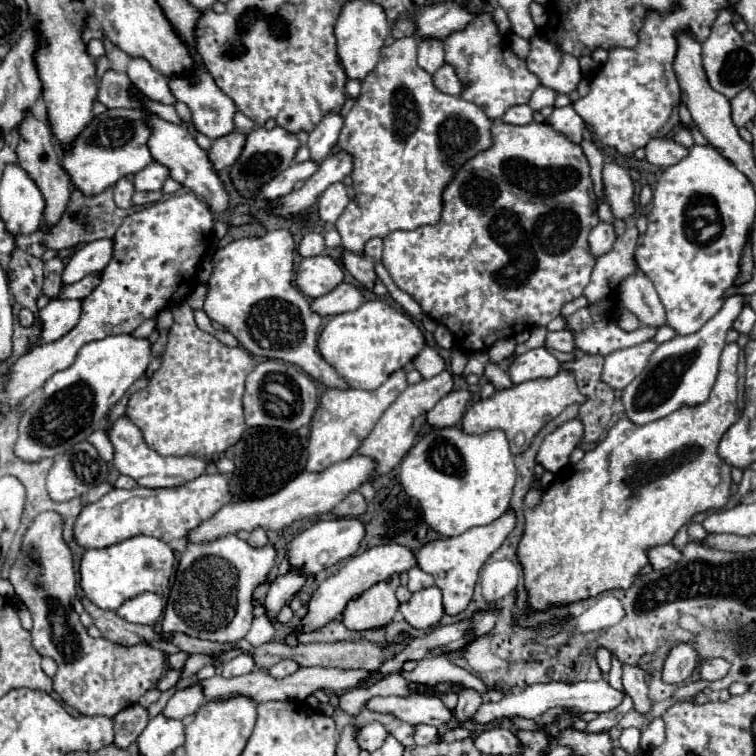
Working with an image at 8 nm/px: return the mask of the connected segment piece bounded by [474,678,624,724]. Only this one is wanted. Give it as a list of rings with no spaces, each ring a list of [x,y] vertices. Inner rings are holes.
[[[604,678],[598,682],[576,682],[576,684],[566,684],[566,682],[548,682],[548,684],[532,684],[524,690],[518,690],[514,694],[508,694],[504,700],[500,702],[484,702],[478,712],[474,714],[474,722],[480,724],[488,724],[492,720],[504,720],[504,718],[512,718],[512,716],[524,716],[524,718],[534,718],[538,720],[542,712],[546,712],[548,708],[554,706],[572,706],[578,708],[582,712],[610,712],[612,708],[616,708],[624,698],[624,692],[614,690]]]

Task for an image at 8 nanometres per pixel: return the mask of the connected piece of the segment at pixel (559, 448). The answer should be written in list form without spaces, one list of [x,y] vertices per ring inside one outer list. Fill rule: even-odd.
[[[578,418],[568,420],[566,424],[562,424],[544,438],[536,456],[536,464],[540,464],[546,472],[558,474],[562,468],[570,464],[570,454],[580,442],[582,442],[582,424],[578,424]]]

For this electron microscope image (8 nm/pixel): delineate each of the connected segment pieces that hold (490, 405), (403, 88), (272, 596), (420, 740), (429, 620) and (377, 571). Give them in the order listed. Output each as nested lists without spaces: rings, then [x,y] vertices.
[[[560,372],[554,378],[522,382],[510,390],[498,390],[488,400],[478,400],[466,410],[460,426],[464,432],[470,432],[470,434],[502,430],[510,442],[510,452],[522,454],[530,446],[534,436],[540,432],[540,428],[548,422],[548,418],[550,420],[556,418],[572,402],[582,404],[585,401],[586,397],[576,388],[574,376],[570,372]]]
[[[408,36],[382,48],[378,66],[362,80],[360,98],[344,118],[338,146],[352,156],[354,166],[350,176],[355,196],[334,226],[342,236],[342,246],[350,252],[360,252],[370,238],[384,238],[394,230],[416,230],[422,224],[438,224],[444,210],[442,194],[458,168],[492,144],[492,120],[476,104],[434,88],[432,76],[416,64],[416,40]]]
[[[288,572],[286,576],[276,576],[274,582],[270,584],[270,590],[262,602],[262,606],[266,608],[268,618],[276,618],[280,608],[292,600],[292,596],[304,586],[306,576],[304,574],[296,574],[296,572]]]
[[[418,724],[414,730],[414,740],[418,746],[426,746],[436,740],[436,734],[438,734],[438,728],[428,726],[428,724]]]
[[[436,586],[418,590],[412,594],[412,598],[408,602],[400,604],[400,612],[402,612],[404,620],[418,630],[434,628],[444,614],[442,594]]]
[[[384,544],[384,546],[376,546],[370,548],[358,556],[352,556],[346,564],[340,566],[340,570],[332,576],[328,576],[318,590],[314,592],[314,596],[308,602],[308,612],[306,616],[300,620],[300,624],[296,626],[296,634],[306,634],[306,632],[316,632],[322,626],[326,626],[332,620],[338,620],[346,608],[346,604],[350,600],[356,600],[358,596],[362,596],[362,592],[366,592],[370,586],[386,580],[392,574],[400,574],[400,572],[408,572],[410,568],[416,566],[416,558],[414,552],[398,546],[398,544]]]

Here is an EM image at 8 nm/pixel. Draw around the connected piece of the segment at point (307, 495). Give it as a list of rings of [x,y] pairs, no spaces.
[[[352,456],[344,462],[332,464],[324,472],[312,472],[312,474],[302,472],[294,480],[290,480],[284,488],[280,488],[270,496],[264,496],[258,500],[238,500],[222,506],[214,516],[210,516],[198,528],[188,532],[188,542],[206,544],[206,540],[218,540],[218,536],[238,534],[240,530],[252,532],[254,528],[282,530],[286,526],[292,526],[298,520],[314,518],[330,512],[348,492],[358,490],[360,484],[372,480],[372,476],[374,476],[374,460],[366,456]]]

